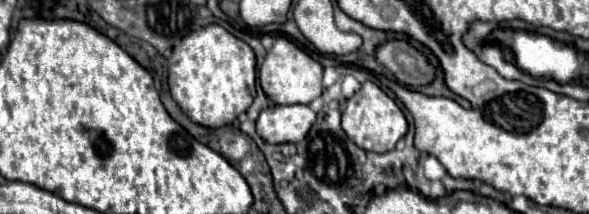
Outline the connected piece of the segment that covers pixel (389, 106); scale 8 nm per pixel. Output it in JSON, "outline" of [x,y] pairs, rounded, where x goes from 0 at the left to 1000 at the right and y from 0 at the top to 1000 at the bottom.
{"outline":[[[621,379],[615,388],[611,425],[591,463],[587,509],[581,528],[581,603],[594,640],[594,659],[601,659],[611,696],[655,715],[655,706],[666,706],[676,650],[689,631],[693,575],[679,500],[645,407],[638,407],[632,379]]]}

